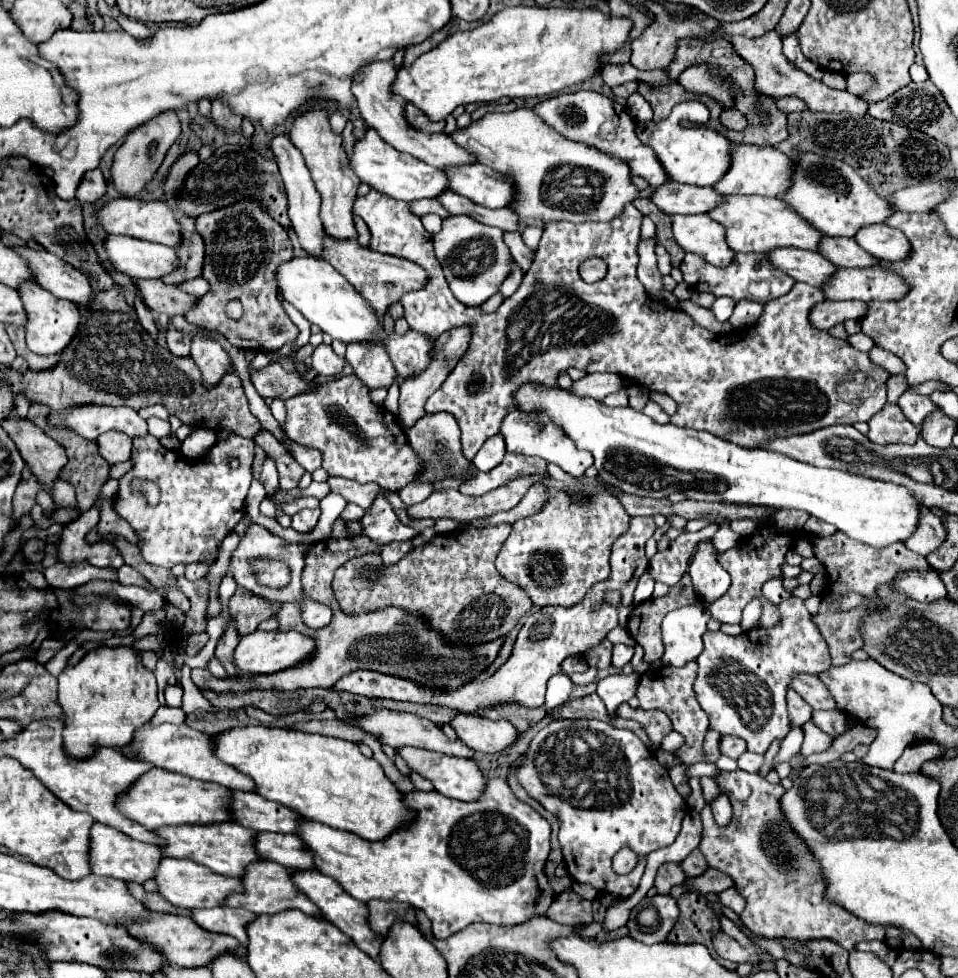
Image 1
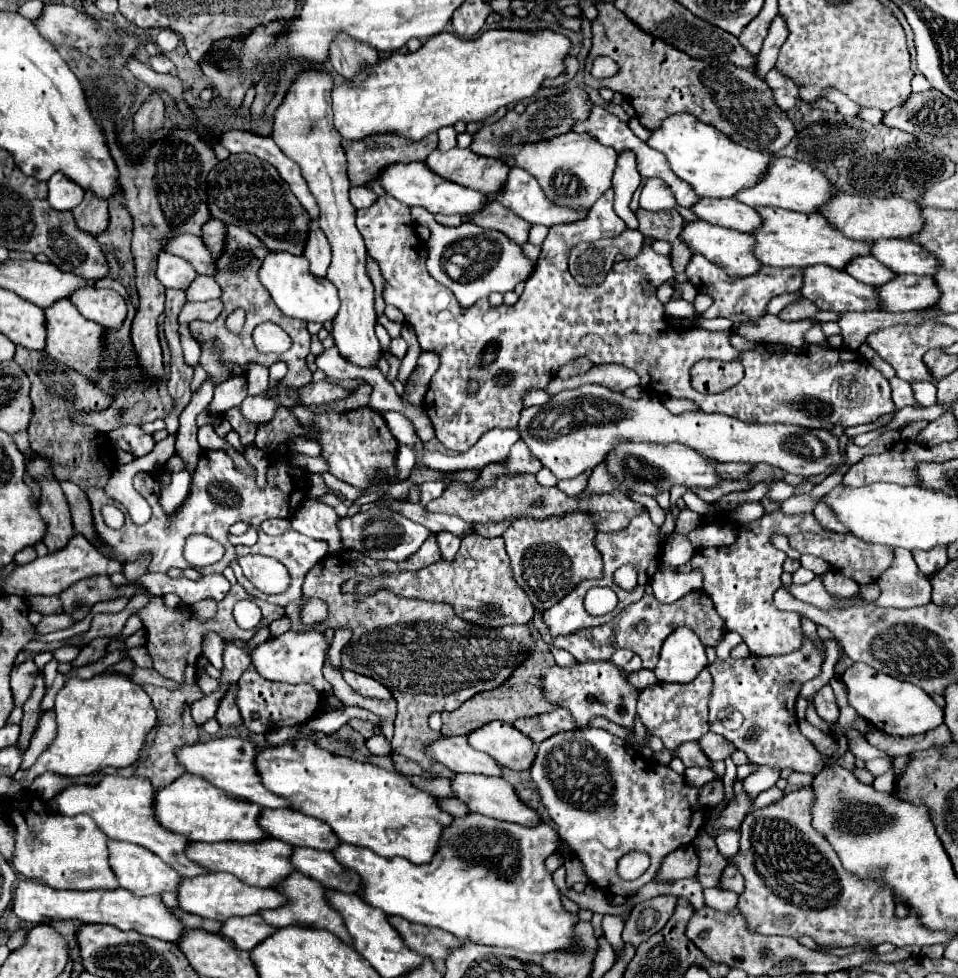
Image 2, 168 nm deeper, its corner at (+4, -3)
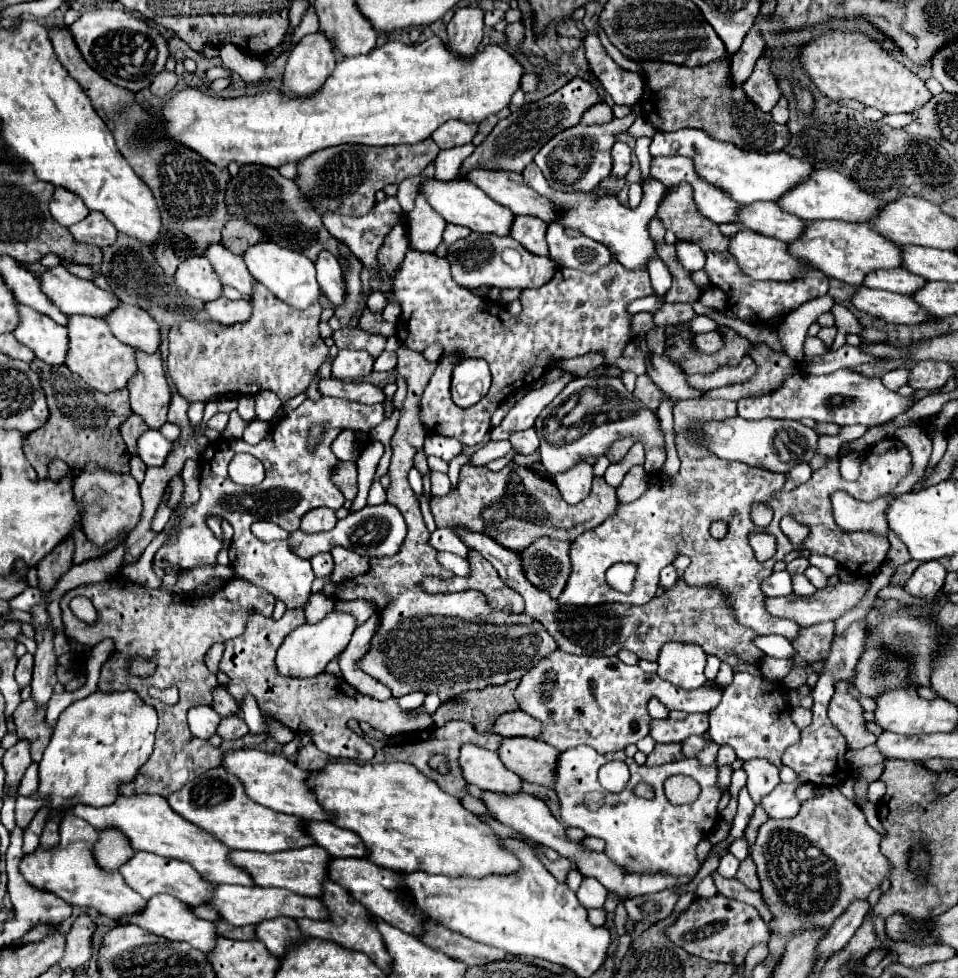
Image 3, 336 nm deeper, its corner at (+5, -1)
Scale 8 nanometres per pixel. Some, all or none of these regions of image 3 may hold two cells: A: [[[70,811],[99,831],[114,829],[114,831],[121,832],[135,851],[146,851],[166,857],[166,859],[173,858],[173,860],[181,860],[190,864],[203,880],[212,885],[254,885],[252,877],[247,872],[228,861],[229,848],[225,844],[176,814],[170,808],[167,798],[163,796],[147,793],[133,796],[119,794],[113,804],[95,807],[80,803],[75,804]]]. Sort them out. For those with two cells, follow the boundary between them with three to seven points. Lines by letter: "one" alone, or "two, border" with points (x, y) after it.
A: one

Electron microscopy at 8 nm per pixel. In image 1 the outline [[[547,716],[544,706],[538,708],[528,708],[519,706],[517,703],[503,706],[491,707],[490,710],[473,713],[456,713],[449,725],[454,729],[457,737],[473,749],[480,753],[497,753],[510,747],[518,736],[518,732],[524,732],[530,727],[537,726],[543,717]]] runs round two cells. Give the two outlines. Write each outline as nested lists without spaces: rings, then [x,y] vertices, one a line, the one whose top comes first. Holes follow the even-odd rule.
[[[517,703],[491,707],[490,710],[478,711],[477,714],[492,720],[507,720],[518,732],[524,732],[530,727],[537,726],[539,721],[547,716],[544,706],[528,708]]]
[[[458,712],[449,725],[467,747],[480,753],[501,752],[510,747],[518,736],[518,731],[507,720],[487,719],[477,713]]]

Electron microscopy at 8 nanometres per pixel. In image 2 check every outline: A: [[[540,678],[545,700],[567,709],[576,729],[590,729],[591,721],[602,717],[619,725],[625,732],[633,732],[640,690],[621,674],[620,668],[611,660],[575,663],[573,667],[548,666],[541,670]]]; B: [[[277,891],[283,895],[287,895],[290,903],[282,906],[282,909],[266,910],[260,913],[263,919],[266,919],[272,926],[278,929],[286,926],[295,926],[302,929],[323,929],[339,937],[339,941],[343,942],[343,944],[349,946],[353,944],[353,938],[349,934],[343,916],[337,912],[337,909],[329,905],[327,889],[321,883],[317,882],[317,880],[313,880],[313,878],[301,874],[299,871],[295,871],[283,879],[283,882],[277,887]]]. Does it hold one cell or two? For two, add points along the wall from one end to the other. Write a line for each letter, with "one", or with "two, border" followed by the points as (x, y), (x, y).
A: one
B: one

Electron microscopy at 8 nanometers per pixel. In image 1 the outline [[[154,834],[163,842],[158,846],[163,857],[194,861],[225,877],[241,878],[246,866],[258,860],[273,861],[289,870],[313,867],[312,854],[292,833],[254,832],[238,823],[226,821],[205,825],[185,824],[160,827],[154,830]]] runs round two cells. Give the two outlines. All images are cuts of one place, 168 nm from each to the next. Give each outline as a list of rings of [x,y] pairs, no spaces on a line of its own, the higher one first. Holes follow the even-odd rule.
[[[234,822],[160,827],[154,834],[163,842],[158,846],[163,857],[194,861],[225,877],[241,878],[246,866],[259,860],[253,842],[256,832]]]
[[[256,832],[253,842],[259,860],[273,861],[289,870],[313,867],[312,854],[292,833]]]

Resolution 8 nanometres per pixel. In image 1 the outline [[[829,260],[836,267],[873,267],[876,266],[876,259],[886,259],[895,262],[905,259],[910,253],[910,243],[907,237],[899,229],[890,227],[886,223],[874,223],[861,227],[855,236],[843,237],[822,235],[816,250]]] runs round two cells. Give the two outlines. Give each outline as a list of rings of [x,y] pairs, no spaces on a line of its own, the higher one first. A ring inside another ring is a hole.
[[[885,222],[861,227],[852,239],[876,259],[895,262],[905,259],[910,253],[910,243],[903,232]]]
[[[822,235],[816,250],[836,267],[873,267],[876,257],[864,251],[852,237]]]

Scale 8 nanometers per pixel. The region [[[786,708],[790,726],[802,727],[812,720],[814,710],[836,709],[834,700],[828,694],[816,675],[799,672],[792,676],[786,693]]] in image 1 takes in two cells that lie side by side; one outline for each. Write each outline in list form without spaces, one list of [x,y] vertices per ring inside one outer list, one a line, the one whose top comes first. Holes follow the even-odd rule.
[[[799,672],[792,676],[788,688],[794,689],[814,710],[836,709],[834,700],[828,694],[816,675]]]
[[[794,689],[787,690],[786,708],[788,708],[790,726],[802,727],[806,721],[812,720],[814,709]]]

